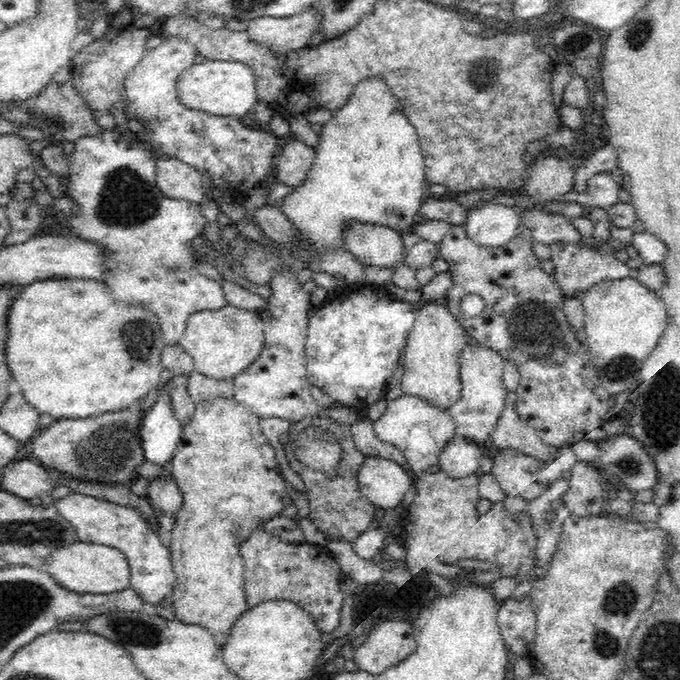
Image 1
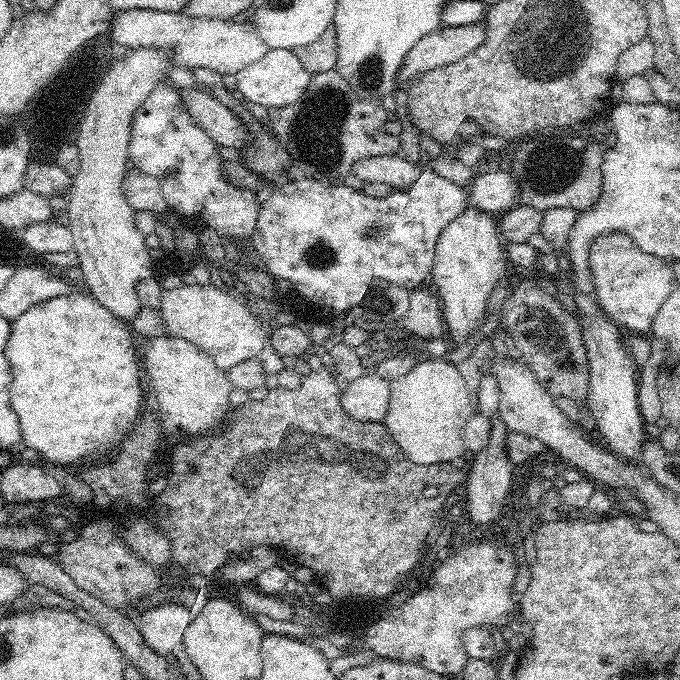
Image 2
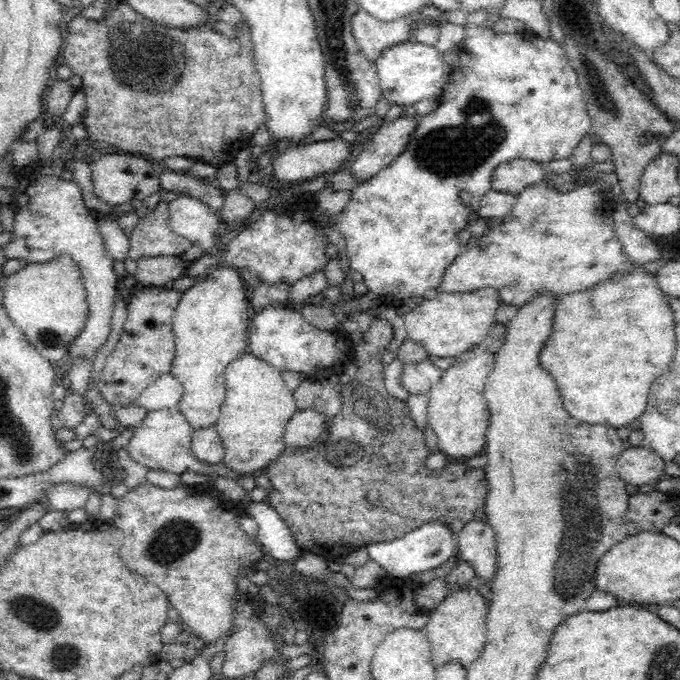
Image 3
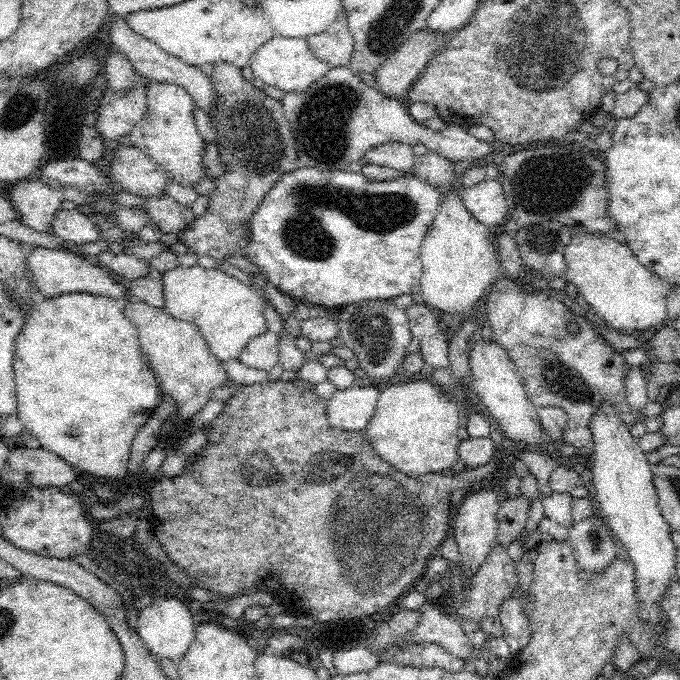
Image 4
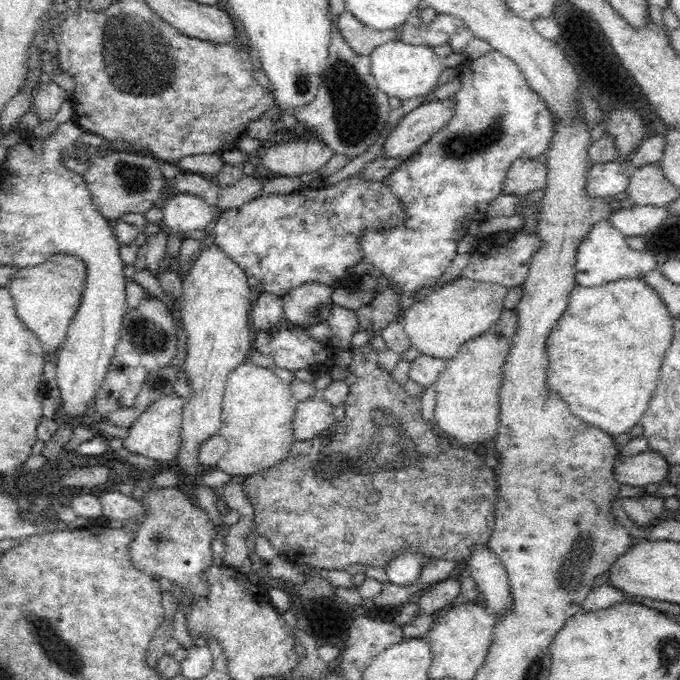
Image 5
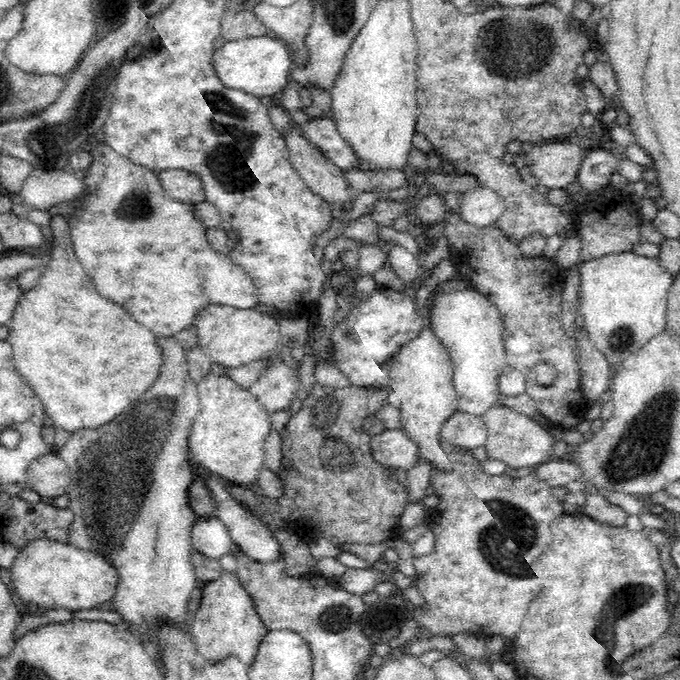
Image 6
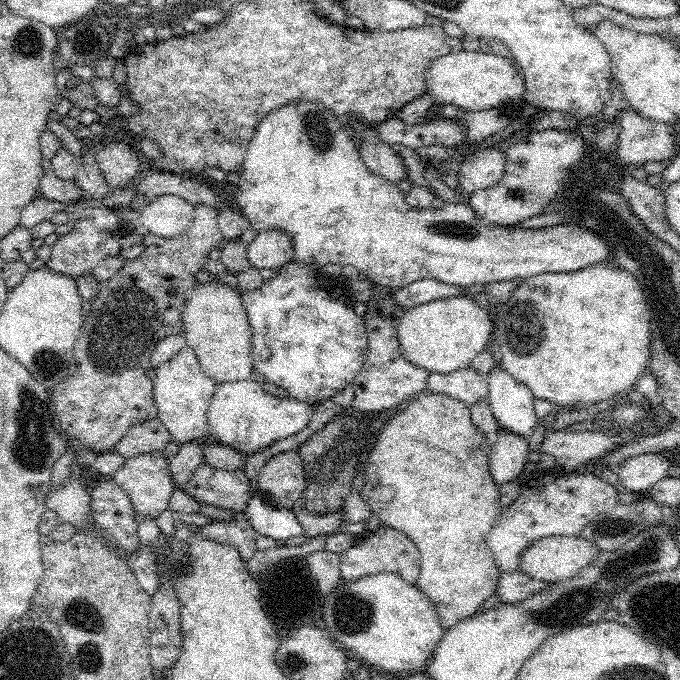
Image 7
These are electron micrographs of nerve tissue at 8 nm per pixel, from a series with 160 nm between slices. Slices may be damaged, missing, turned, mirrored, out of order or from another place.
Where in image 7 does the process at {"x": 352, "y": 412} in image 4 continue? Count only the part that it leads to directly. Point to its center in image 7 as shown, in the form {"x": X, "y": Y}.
{"x": 281, "y": 482}

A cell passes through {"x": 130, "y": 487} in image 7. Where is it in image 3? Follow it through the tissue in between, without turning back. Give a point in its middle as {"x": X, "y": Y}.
{"x": 161, "y": 442}

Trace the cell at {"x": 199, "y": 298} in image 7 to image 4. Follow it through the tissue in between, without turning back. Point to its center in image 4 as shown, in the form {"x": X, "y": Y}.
{"x": 415, "y": 428}

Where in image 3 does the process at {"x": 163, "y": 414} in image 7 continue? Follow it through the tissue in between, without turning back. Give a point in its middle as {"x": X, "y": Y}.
{"x": 210, "y": 323}

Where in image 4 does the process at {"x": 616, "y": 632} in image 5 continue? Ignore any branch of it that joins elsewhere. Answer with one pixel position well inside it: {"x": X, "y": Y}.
{"x": 55, "y": 650}

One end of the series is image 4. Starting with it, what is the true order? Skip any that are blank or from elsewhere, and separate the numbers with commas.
4, 2, 5, 3, 6, 1, 7

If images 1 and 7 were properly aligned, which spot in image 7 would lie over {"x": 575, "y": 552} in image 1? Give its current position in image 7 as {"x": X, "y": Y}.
{"x": 116, "y": 562}

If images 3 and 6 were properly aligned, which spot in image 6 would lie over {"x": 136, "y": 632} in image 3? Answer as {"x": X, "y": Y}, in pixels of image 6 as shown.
{"x": 551, "y": 642}

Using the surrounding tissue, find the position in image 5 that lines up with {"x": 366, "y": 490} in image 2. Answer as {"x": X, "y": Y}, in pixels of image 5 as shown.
{"x": 320, "y": 504}

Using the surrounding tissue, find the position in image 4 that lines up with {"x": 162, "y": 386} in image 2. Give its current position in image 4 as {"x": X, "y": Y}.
{"x": 169, "y": 372}

